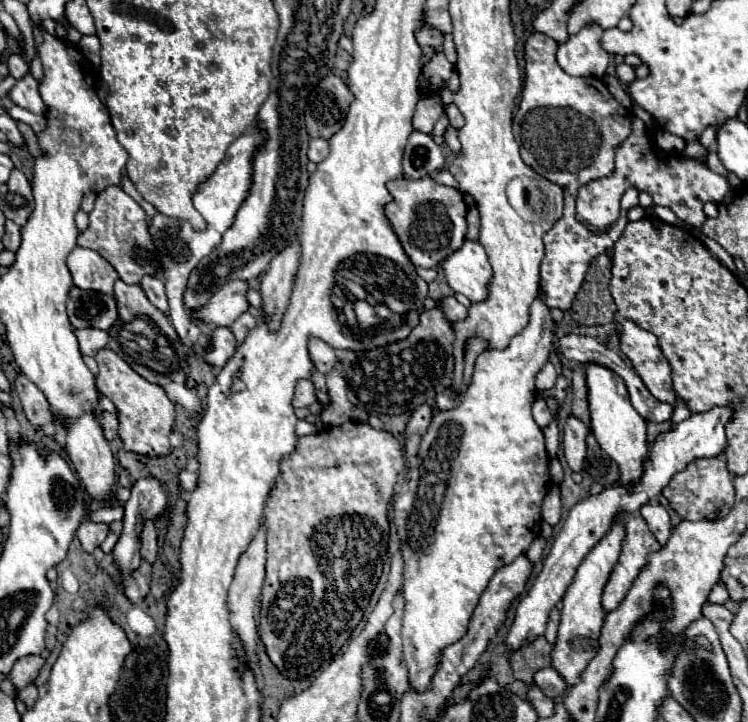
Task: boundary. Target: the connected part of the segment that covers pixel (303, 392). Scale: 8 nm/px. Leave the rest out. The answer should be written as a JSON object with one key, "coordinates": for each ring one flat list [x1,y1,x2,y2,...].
{"coordinates":[[300,381,294,393,294,407,310,407,316,401,316,387,312,381]]}

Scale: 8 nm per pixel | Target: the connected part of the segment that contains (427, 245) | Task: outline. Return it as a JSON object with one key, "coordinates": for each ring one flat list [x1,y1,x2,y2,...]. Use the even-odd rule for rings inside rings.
{"coordinates":[[430,177,424,179,396,179,388,183,392,201,386,205,386,217,392,221,392,227,404,245,410,261,416,267,436,267,452,251,460,249,466,237,466,201,460,191,454,187,444,187]]}

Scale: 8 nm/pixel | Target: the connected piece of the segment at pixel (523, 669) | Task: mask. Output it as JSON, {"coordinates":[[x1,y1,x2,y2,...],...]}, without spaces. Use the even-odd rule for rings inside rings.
{"coordinates":[[538,637,528,647,514,651,510,655,510,665,514,669,514,677,524,681,528,687,532,687,534,685,534,673,552,665,550,651,552,651,552,645,544,637]]}

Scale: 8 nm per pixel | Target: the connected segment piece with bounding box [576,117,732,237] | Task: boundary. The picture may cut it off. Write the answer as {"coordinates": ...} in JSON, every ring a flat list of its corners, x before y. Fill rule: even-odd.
{"coordinates":[[638,117,632,118,632,135,616,149,616,173,580,187,576,201,578,221,582,221,592,231,608,229,618,219,620,197,630,185,634,185,638,191,646,191,654,205,672,209,678,219,694,227,692,234,695,237,701,237,702,223,706,221,704,203,718,203,732,189,727,177,710,171,706,161,698,161,682,153,662,157,662,151,654,145,654,141,646,139,646,125]]}

